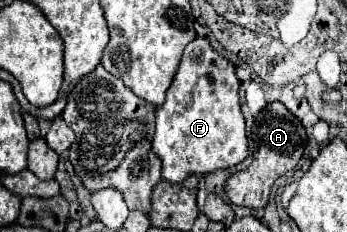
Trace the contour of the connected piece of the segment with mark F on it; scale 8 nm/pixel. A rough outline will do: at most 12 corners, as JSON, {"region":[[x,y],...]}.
{"region":[[186,46],[152,152],[178,184],[248,156],[240,80]]}

